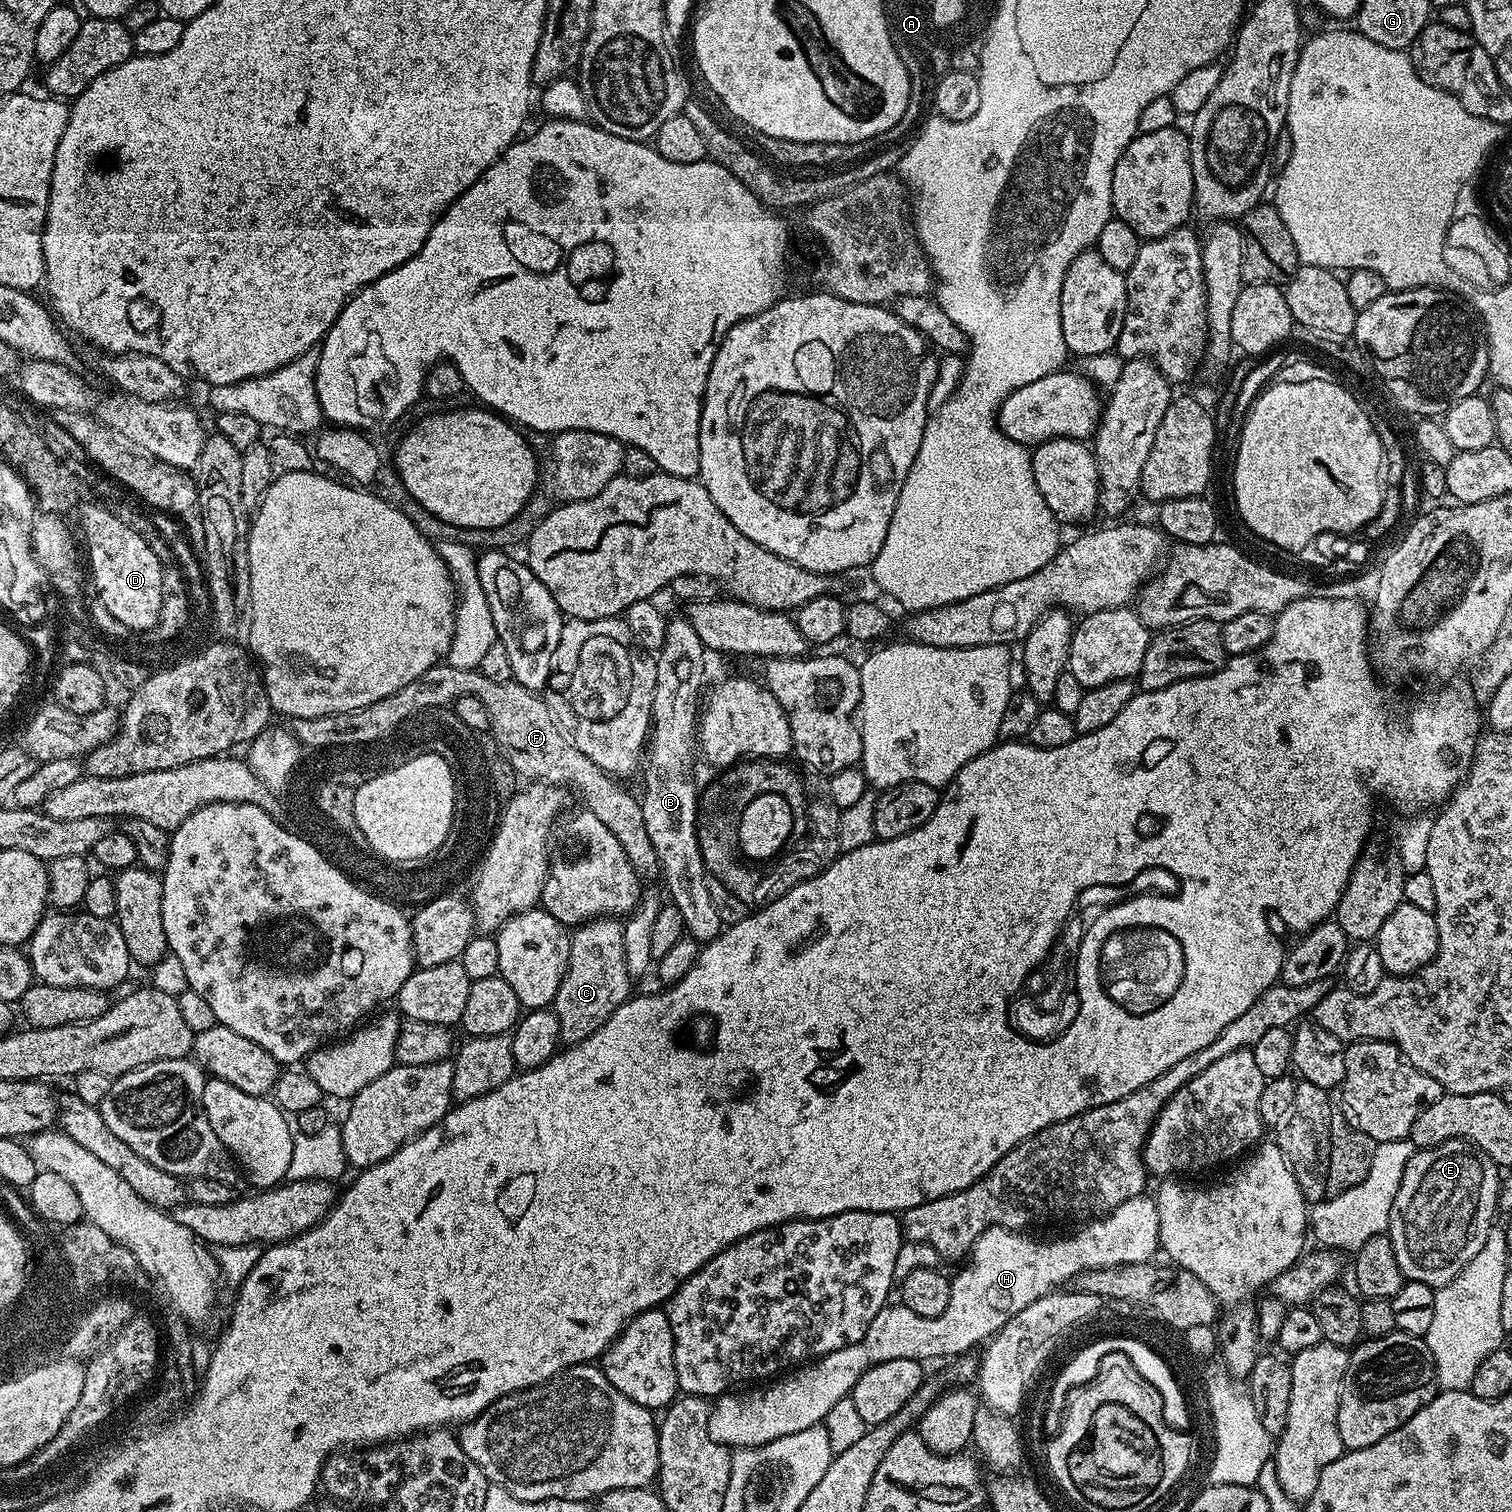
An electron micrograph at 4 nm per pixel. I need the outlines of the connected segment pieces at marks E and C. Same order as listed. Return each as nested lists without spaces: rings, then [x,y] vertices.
[[[1447,1140],[1433,1148],[1422,1148],[1414,1153],[1410,1162],[1406,1162],[1406,1170],[1402,1170],[1402,1182],[1390,1210],[1386,1233],[1392,1239],[1394,1254],[1405,1281],[1422,1282],[1438,1289],[1460,1273],[1460,1259],[1465,1255],[1464,1247],[1472,1232],[1472,1219],[1477,1216],[1484,1226],[1493,1223],[1492,1211],[1498,1208],[1501,1179],[1501,1169],[1487,1152],[1481,1152],[1475,1144],[1466,1140]]]
[[[601,916],[586,920],[571,933],[571,938],[566,974],[550,1005],[558,1014],[561,1041],[568,1046],[590,1038],[590,1034],[594,1034],[594,1030],[598,1030],[598,1026],[602,1026],[634,992],[633,977],[626,970],[624,925],[619,919]]]

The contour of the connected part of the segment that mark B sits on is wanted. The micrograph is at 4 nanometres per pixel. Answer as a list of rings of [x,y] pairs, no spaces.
[[[680,618],[680,620],[669,619],[664,625],[664,641],[660,647],[660,651],[655,653],[654,659],[656,661],[656,689],[654,690],[654,702],[652,703],[652,723],[650,725],[650,735],[646,741],[646,764],[648,766],[644,770],[644,796],[640,800],[642,806],[642,819],[646,822],[646,830],[650,834],[650,842],[654,842],[654,850],[656,851],[656,859],[658,861],[659,869],[664,872],[664,884],[668,887],[667,899],[678,906],[678,910],[682,910],[682,922],[684,923],[684,930],[687,935],[693,936],[695,940],[700,941],[701,945],[706,945],[714,938],[718,938],[722,931],[722,925],[718,918],[717,911],[714,910],[713,899],[710,898],[710,890],[708,885],[710,883],[709,873],[704,867],[703,852],[700,849],[699,834],[697,832],[697,815],[698,815],[698,800],[696,804],[696,784],[692,781],[692,752],[694,756],[694,749],[698,744],[698,707],[702,702],[702,693],[704,688],[704,656],[706,657],[706,649],[702,638],[698,638],[698,633],[694,631],[694,626],[690,626],[687,618]]]

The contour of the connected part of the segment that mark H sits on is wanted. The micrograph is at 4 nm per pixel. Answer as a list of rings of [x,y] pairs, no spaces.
[[[1148,1194],[1130,1198],[1126,1202],[1122,1202],[1122,1206],[1109,1212],[1107,1216],[1093,1219],[1077,1228],[1080,1229],[1073,1236],[1064,1236],[1061,1240],[1035,1240],[1032,1236],[1011,1232],[1011,1227],[1008,1226],[988,1228],[974,1242],[970,1253],[972,1264],[965,1263],[963,1265],[965,1268],[957,1276],[951,1277],[950,1306],[946,1306],[946,1310],[941,1316],[922,1318],[918,1314],[914,1314],[914,1310],[905,1308],[899,1302],[885,1306],[874,1318],[874,1322],[870,1322],[866,1334],[858,1342],[848,1344],[842,1350],[834,1350],[830,1354],[813,1359],[811,1362],[784,1374],[789,1374],[789,1376],[781,1375],[776,1378],[781,1378],[781,1380],[773,1379],[768,1382],[773,1382],[773,1384],[768,1384],[765,1388],[749,1387],[747,1389],[749,1392],[745,1396],[725,1394],[715,1397],[708,1423],[710,1438],[714,1438],[714,1442],[735,1450],[737,1448],[762,1446],[766,1442],[774,1442],[786,1434],[798,1434],[798,1430],[806,1430],[810,1426],[823,1422],[826,1414],[830,1414],[830,1409],[833,1406],[838,1406],[838,1402],[849,1399],[858,1378],[862,1378],[862,1374],[866,1374],[866,1370],[870,1370],[875,1364],[890,1362],[894,1358],[927,1362],[927,1360],[936,1360],[939,1356],[955,1358],[969,1353],[979,1340],[984,1342],[995,1336],[999,1328],[1006,1326],[1006,1322],[1010,1322],[1010,1318],[1014,1318],[1014,1314],[1018,1314],[1018,1310],[1026,1310],[1026,1306],[1030,1306],[1030,1302],[1042,1298],[1047,1292],[1059,1289],[1069,1281],[1073,1274],[1090,1268],[1147,1264],[1155,1257],[1152,1255],[1158,1252],[1160,1248],[1158,1210],[1155,1199]]]

